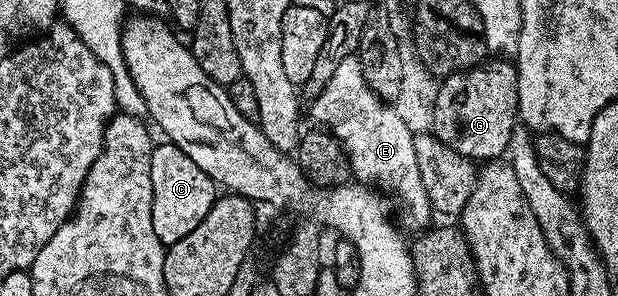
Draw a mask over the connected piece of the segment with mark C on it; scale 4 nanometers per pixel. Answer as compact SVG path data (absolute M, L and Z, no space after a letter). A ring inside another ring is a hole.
M168 140L162 143L162 146L161 143L154 145L151 156L151 224L155 228L155 236L159 236L159 240L168 248L183 240L183 236L187 236L187 232L193 231L199 225L199 220L207 216L213 201L219 196L219 190L207 172L203 172L203 168L199 168L199 164L195 164L195 160L183 152L183 148Z

